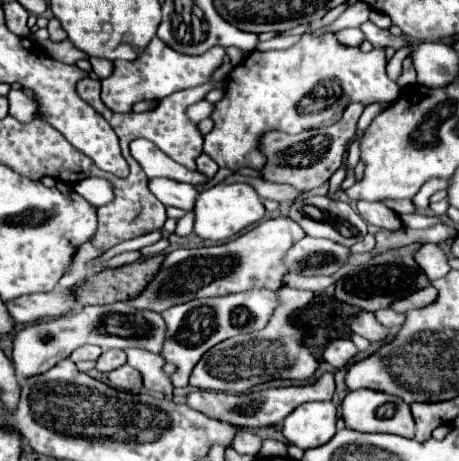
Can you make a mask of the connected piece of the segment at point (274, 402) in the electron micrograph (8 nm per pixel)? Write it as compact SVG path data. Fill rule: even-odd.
M324 373L310 385L290 385L290 387L266 387L258 391L248 391L242 395L232 393L216 393L216 391L200 391L194 389L186 395L186 405L192 409L198 409L200 413L238 425L238 427L250 427L250 425L272 425L280 423L286 415L290 415L298 405L306 401L330 401L334 395L334 373Z

